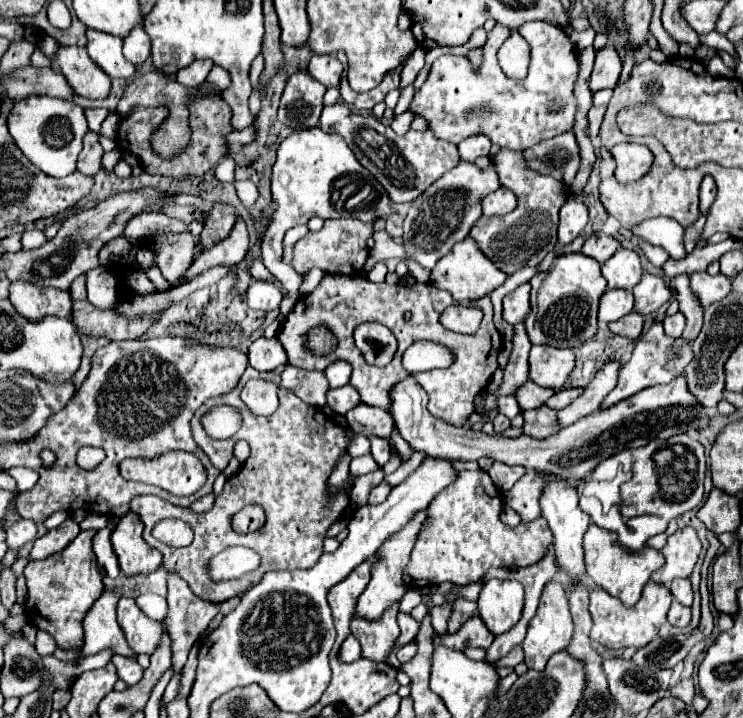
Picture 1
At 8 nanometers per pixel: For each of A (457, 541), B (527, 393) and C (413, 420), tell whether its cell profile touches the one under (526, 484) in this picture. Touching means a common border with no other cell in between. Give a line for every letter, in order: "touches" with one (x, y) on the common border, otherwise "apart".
A: touches (531, 521)
B: apart
C: touches (536, 471)

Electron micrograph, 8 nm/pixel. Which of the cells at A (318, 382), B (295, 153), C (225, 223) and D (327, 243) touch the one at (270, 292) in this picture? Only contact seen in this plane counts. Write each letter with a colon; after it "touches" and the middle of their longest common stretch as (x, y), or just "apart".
A: apart
B: touches (281, 300)
C: apart
D: apart

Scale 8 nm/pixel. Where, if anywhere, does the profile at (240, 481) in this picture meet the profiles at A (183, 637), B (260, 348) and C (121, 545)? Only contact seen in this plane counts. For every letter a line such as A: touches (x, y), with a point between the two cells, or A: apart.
A: touches (191, 588)
B: touches (260, 370)
C: touches (144, 538)

